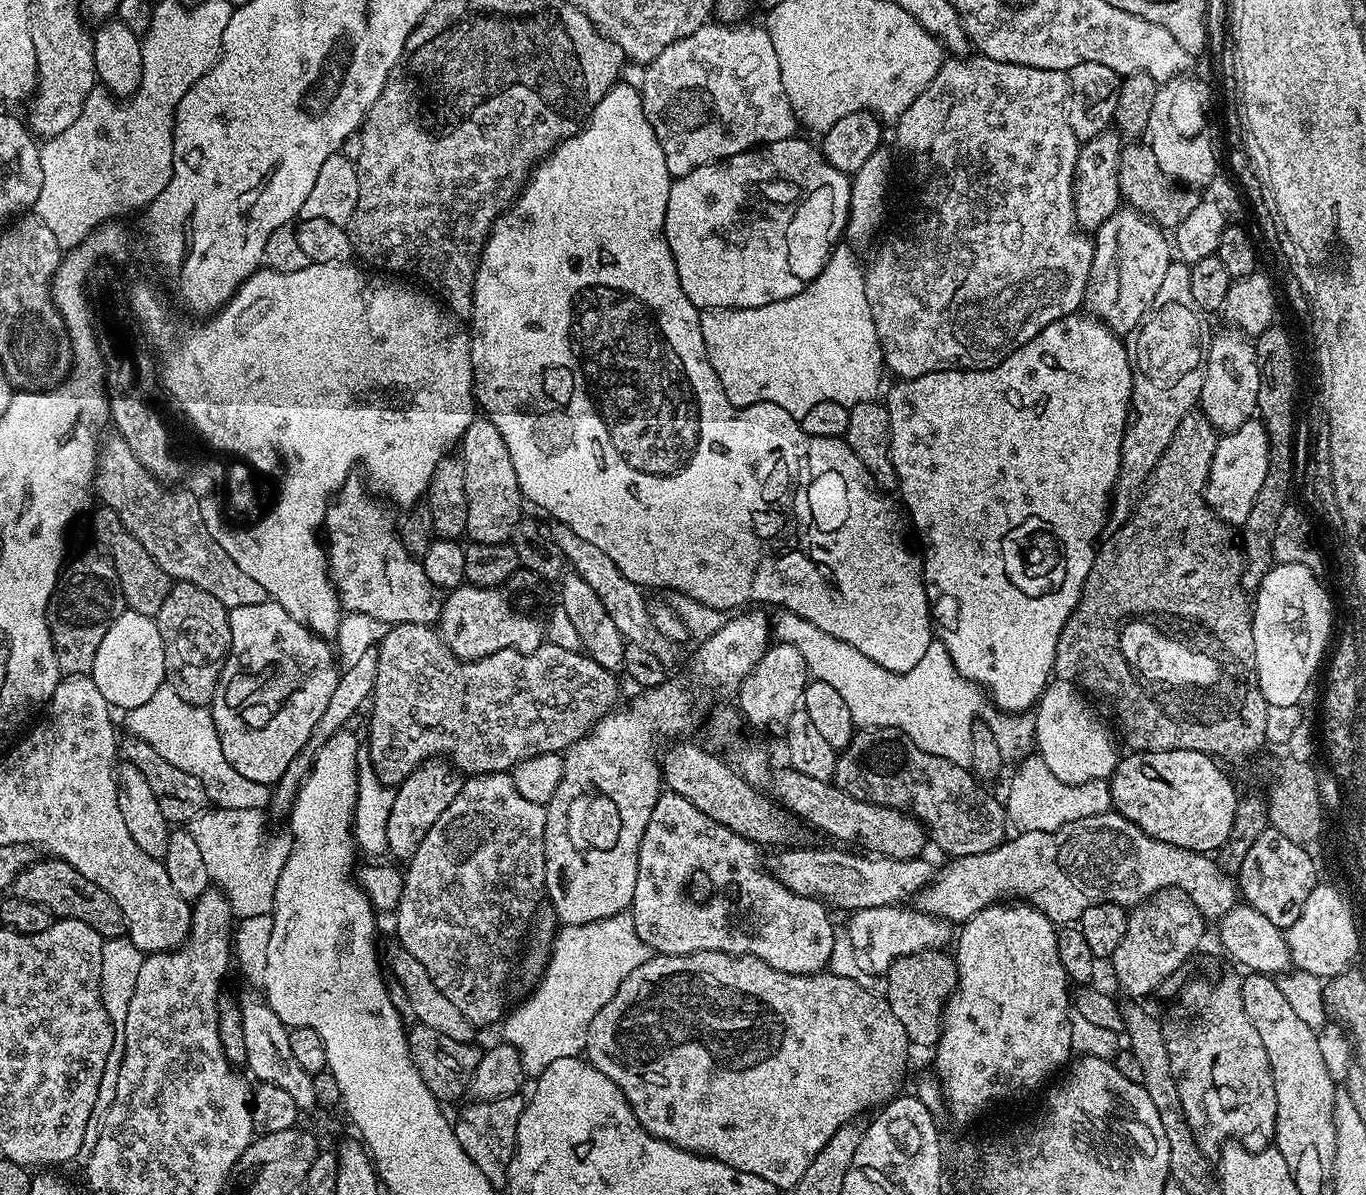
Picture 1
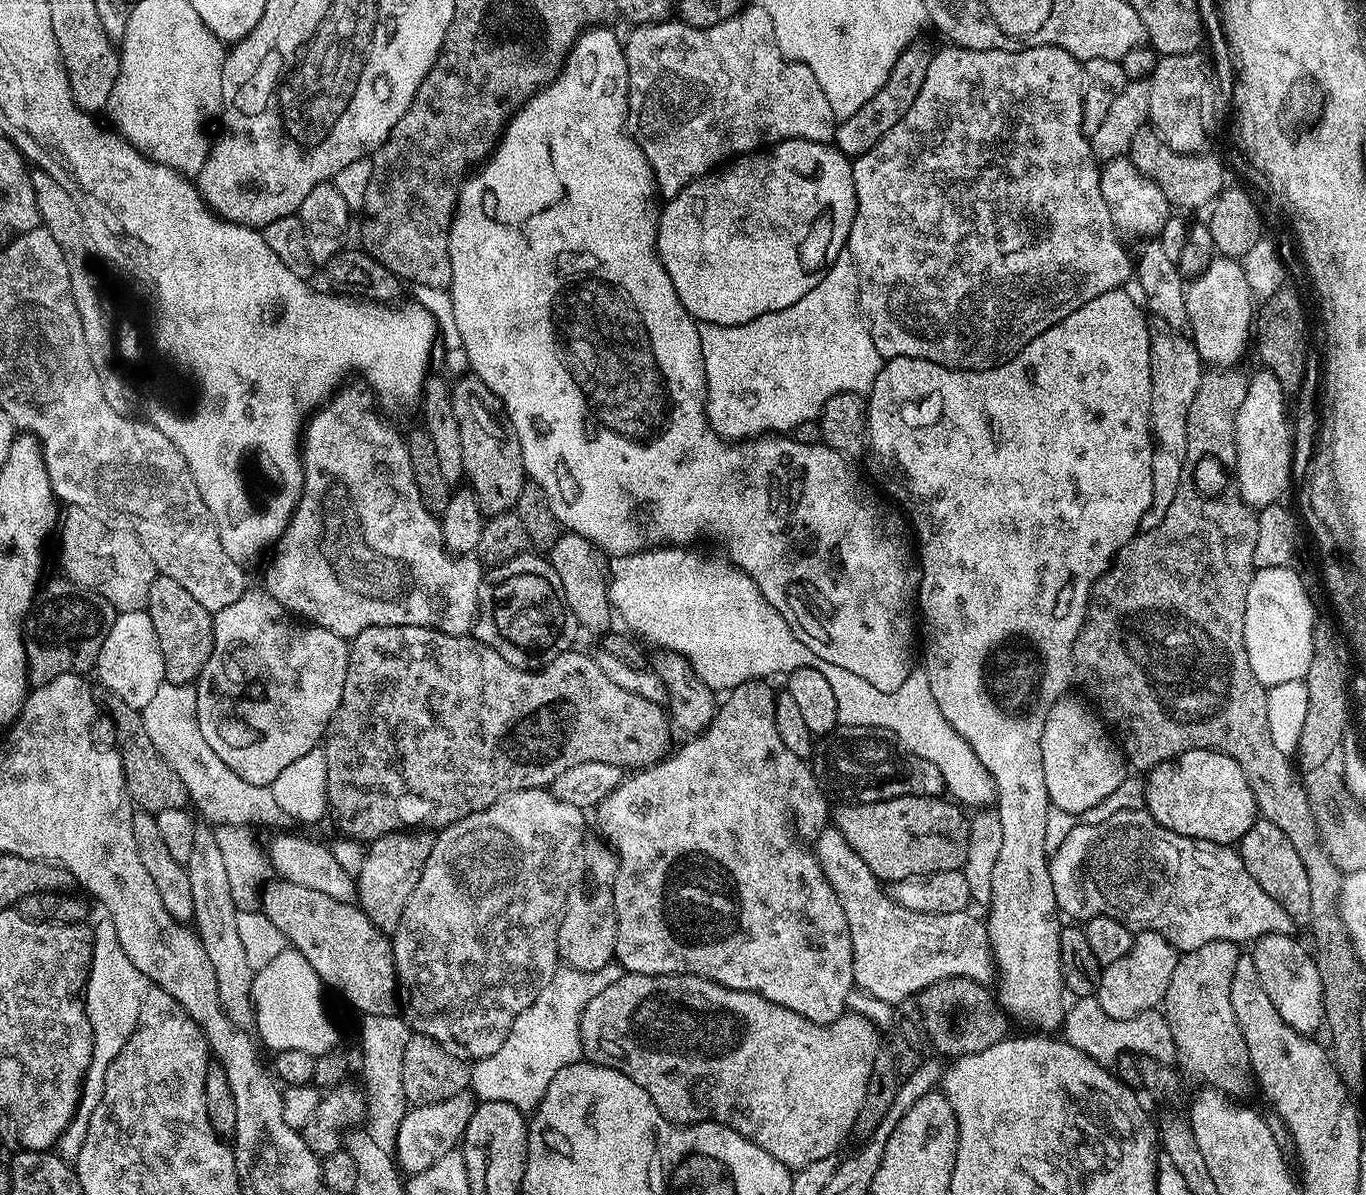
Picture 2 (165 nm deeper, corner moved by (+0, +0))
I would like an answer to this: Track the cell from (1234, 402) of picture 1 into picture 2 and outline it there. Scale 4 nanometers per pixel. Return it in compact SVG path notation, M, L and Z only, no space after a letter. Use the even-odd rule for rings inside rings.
M1217 255L1209 262L1208 266L1199 273L1185 289L1186 312L1190 339L1198 350L1203 363L1213 367L1233 367L1244 354L1246 346L1250 344L1254 326L1254 297L1247 285L1245 271L1242 270L1237 259L1229 256Z

